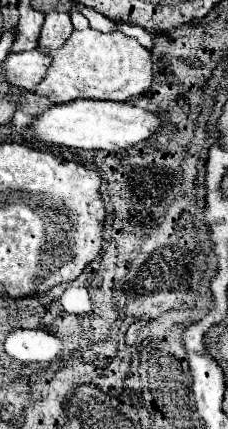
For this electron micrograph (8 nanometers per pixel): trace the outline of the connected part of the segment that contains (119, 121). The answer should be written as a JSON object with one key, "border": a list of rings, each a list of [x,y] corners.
{"border":[[[70,101],[62,105],[52,105],[34,123],[34,137],[46,143],[78,147],[78,149],[104,149],[120,151],[128,149],[140,141],[150,139],[160,131],[164,119],[158,113],[132,105],[128,101]]]}

